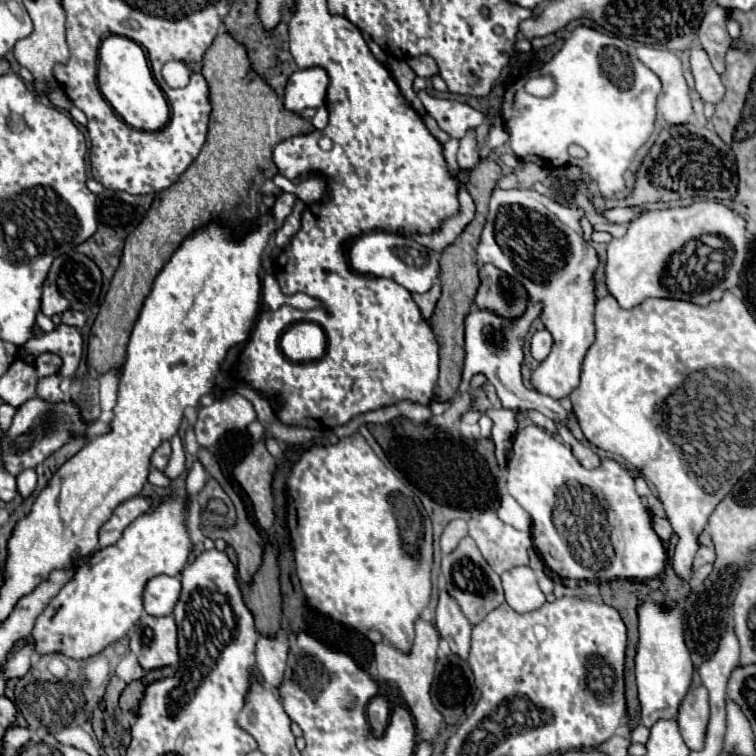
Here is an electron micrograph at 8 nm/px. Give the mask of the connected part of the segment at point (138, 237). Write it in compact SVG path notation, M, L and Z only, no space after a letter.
M229 32L217 34L211 48L207 50L207 54L203 58L203 76L209 84L211 106L213 106L207 142L205 142L203 150L199 152L197 160L193 160L193 164L181 174L181 178L171 188L155 194L153 206L145 214L141 224L133 230L133 234L125 240L125 250L121 256L119 270L115 272L115 276L111 280L111 288L101 304L99 316L93 324L91 338L89 338L87 364L97 368L99 374L107 372L109 368L121 370L123 360L125 360L125 348L127 348L127 342L131 336L131 328L139 316L143 300L151 292L155 276L159 274L163 264L171 258L171 254L179 248L179 244L191 232L195 232L197 228L209 224L211 220L217 220L217 218L221 218L225 222L225 220L237 220L241 216L241 220L249 220L249 224L253 226L253 220L259 216L259 198L257 198L259 190L265 184L265 180L271 180L273 176L279 174L277 166L273 164L273 148L289 136L297 136L297 134L305 134L305 132L315 130L315 126L309 120L305 120L301 114L289 112L283 106L283 98L277 96L273 92L273 88L269 88L269 84L265 84L265 80L261 80L253 72L253 68L249 68L249 54L245 52L245 46L237 44L237 40L233 40L233 36L229 36Z

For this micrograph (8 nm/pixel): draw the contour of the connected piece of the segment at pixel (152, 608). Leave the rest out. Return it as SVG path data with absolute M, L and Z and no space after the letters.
M155 576L143 592L145 612L151 616L167 616L179 598L181 582L177 576Z

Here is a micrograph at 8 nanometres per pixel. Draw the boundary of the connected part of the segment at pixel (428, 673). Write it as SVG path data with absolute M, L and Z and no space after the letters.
M423 618L417 620L415 624L415 642L409 652L397 652L393 644L379 642L375 644L375 662L377 662L377 680L379 682L391 682L397 688L399 700L409 708L413 714L413 720L417 724L419 736L425 740L433 740L437 736L437 728L443 724L441 714L435 710L431 698L429 698L429 688L435 672L435 660L437 660L437 646L439 646L439 634L435 630L433 622L427 622Z

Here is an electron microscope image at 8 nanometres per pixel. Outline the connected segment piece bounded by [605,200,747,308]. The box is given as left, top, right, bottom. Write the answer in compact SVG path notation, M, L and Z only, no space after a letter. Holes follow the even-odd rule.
M697 200L691 206L677 206L665 210L649 210L635 218L629 224L629 230L623 238L613 238L607 246L607 288L609 294L617 298L621 308L633 308L641 304L645 298L681 298L695 304L709 304L719 300L721 294L739 284L739 272L743 268L747 254L747 228L743 216L737 216L729 206L719 200ZM703 234L727 234L727 240L733 244L737 256L733 264L725 270L725 280L719 280L715 286L691 286L689 288L667 288L663 284L663 276L667 264L675 252Z

